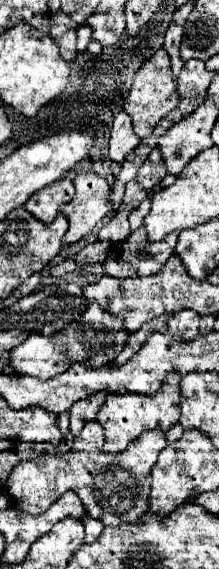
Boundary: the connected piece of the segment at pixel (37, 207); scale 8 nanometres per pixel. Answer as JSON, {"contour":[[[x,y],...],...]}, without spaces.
{"contour":[[[65,177],[51,183],[51,187],[43,187],[43,191],[37,191],[35,195],[31,195],[31,199],[23,207],[27,207],[27,211],[31,211],[39,221],[51,223],[57,217],[59,207],[63,203],[69,203],[73,195],[75,195],[73,181]]]}

